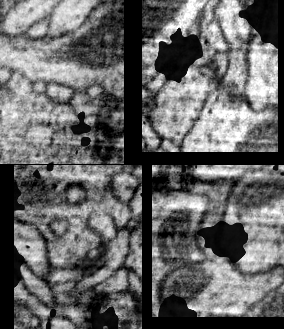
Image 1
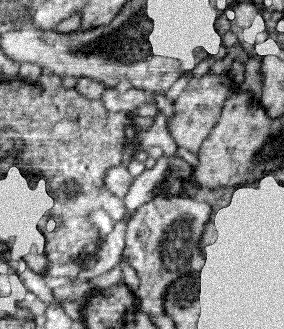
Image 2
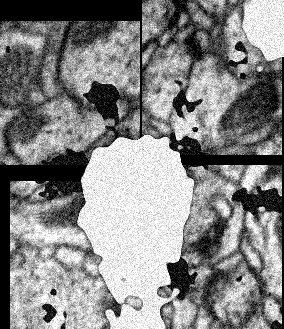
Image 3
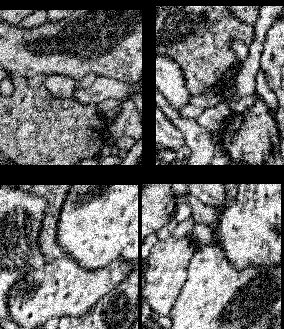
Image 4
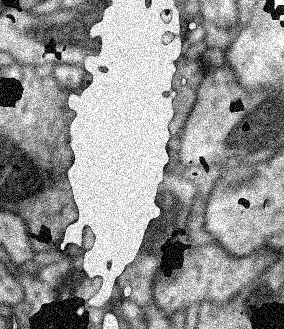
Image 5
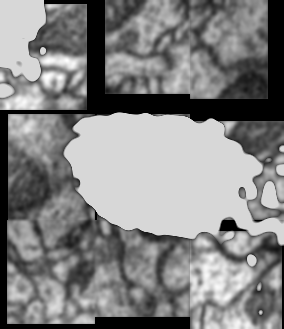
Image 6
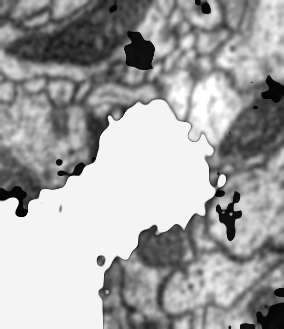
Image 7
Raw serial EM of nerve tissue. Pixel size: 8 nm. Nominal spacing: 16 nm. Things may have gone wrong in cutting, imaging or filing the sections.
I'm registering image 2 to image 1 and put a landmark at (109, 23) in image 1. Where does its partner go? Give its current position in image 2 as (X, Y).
(138, 19)

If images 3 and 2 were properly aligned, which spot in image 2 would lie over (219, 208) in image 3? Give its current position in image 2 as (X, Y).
(101, 223)

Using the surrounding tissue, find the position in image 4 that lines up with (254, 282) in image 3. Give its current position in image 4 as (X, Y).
(271, 123)

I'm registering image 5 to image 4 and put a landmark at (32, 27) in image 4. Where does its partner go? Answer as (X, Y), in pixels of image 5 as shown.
(43, 15)

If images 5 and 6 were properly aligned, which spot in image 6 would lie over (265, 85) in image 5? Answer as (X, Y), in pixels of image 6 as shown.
(241, 65)

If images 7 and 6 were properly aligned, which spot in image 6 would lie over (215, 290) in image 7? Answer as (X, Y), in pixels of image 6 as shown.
(213, 288)

